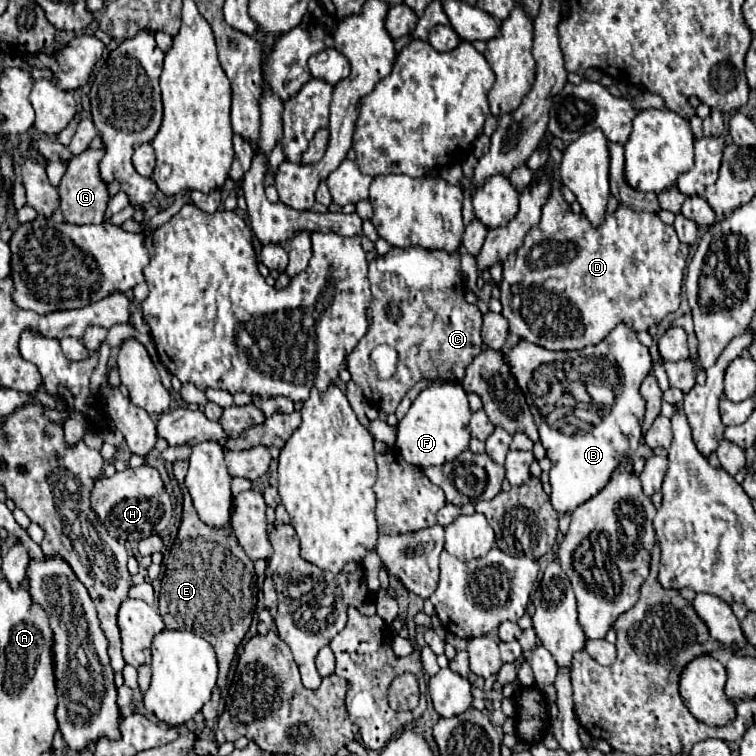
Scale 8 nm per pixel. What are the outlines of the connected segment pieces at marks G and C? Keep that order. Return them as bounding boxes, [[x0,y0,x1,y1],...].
[[59,148,109,224],[347,246,481,414]]

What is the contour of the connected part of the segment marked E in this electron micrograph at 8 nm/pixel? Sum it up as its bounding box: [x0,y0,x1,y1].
[159,488,257,688]

